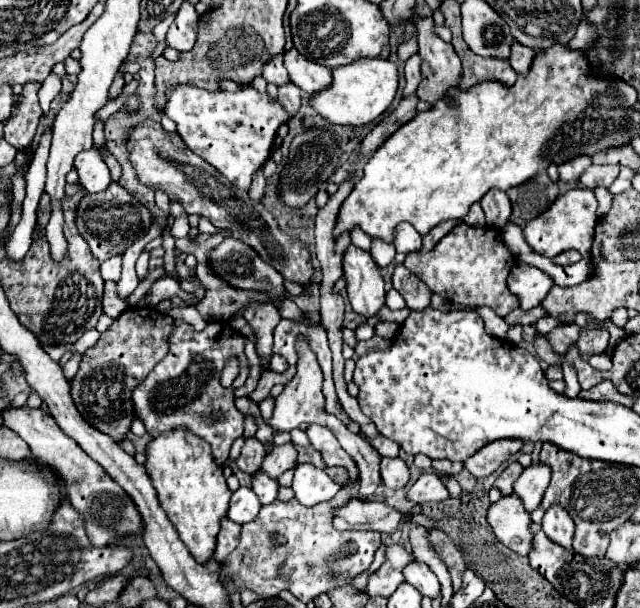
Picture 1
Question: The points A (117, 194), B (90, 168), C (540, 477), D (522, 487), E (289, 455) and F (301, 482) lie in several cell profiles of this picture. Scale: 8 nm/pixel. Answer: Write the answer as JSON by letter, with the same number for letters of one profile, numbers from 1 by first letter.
{"A":1,"B":2,"C":3,"D":3,"E":4,"F":5}

